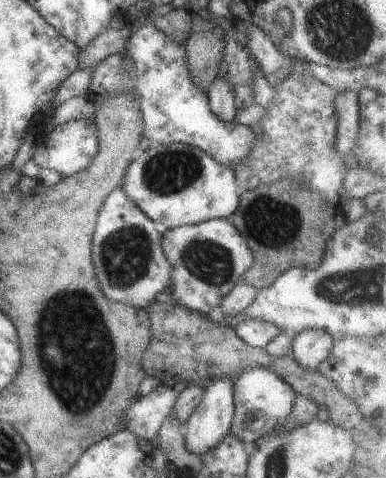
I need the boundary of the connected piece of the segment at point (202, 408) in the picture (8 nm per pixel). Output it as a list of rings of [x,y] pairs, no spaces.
[[[221,376],[203,384],[204,392],[202,393],[201,401],[181,425],[183,445],[189,453],[200,456],[208,452],[215,448],[230,432],[234,412],[232,381],[225,376]]]

